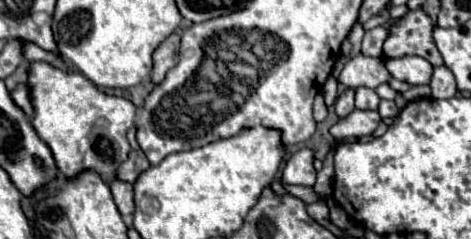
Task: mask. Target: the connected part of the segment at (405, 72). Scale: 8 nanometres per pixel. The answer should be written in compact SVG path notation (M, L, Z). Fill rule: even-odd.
M406 55L406 57L400 57L400 59L386 59L384 65L386 65L386 69L390 71L392 77L406 81L408 85L430 83L430 77L432 77L432 71L434 71L434 67L426 59L416 57L416 55Z

